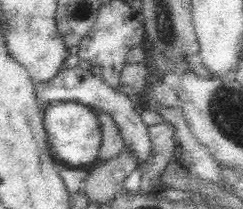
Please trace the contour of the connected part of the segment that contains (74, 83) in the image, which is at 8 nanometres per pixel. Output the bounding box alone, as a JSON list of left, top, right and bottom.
[34,66,152,172]

